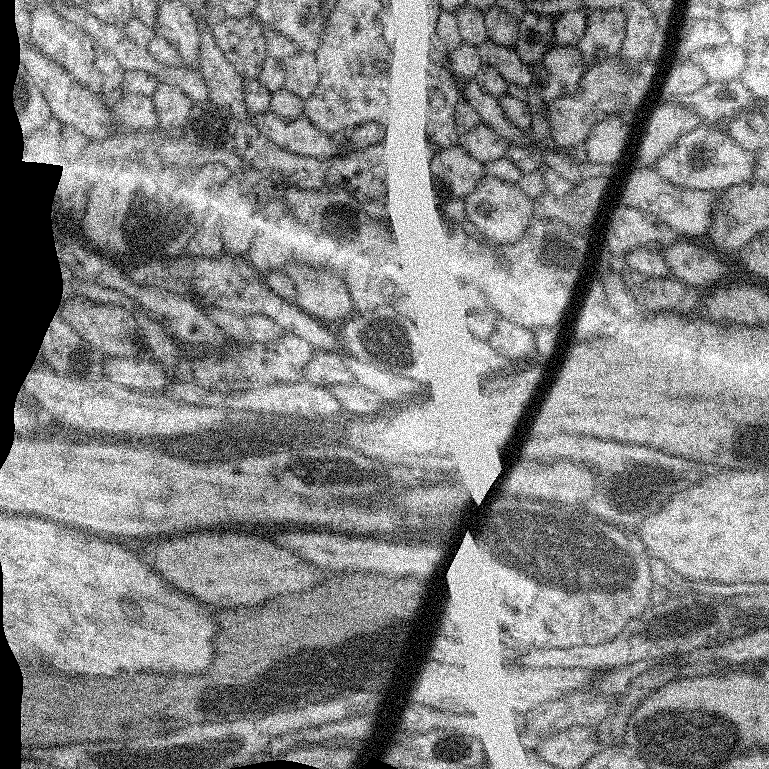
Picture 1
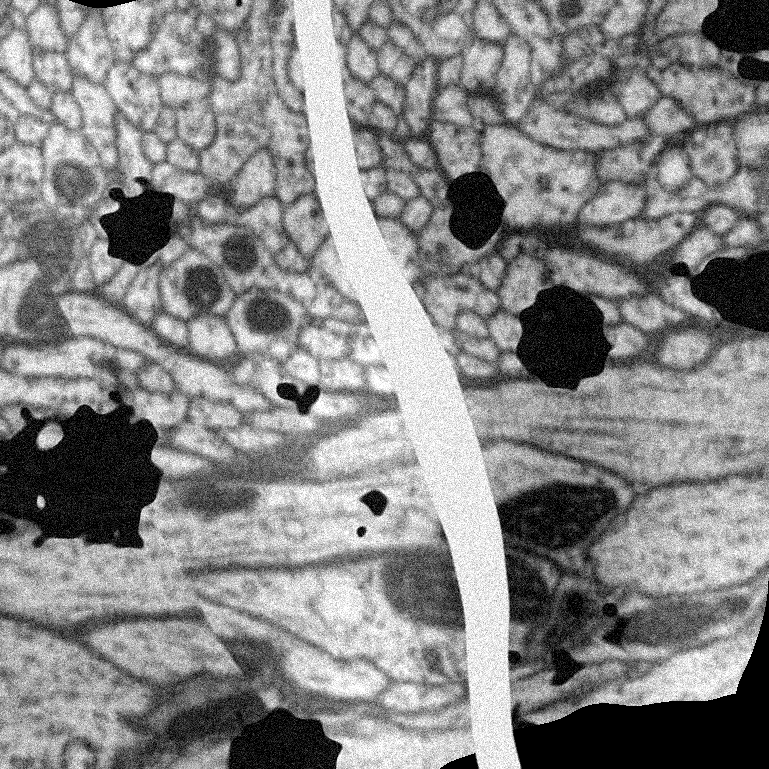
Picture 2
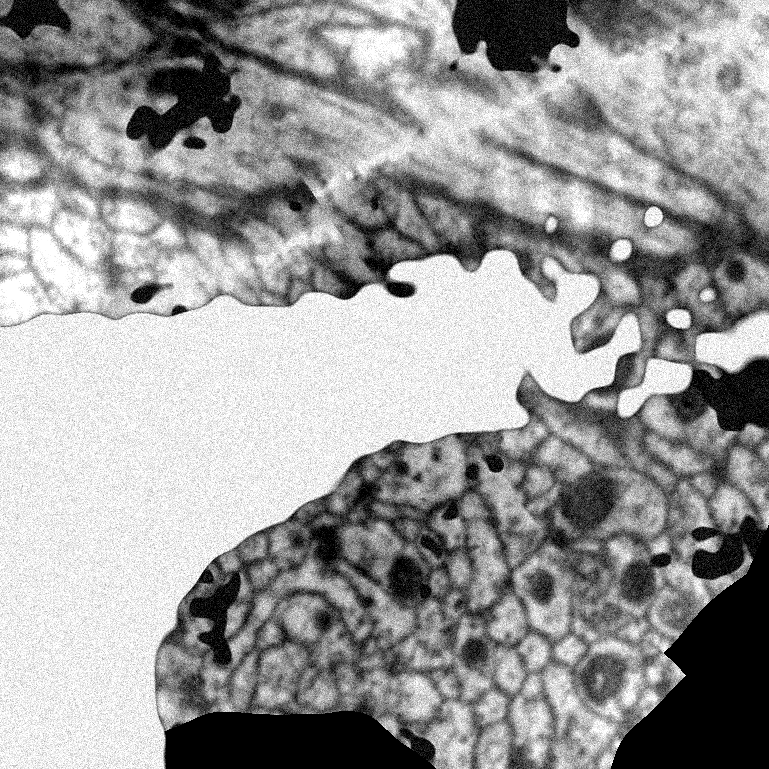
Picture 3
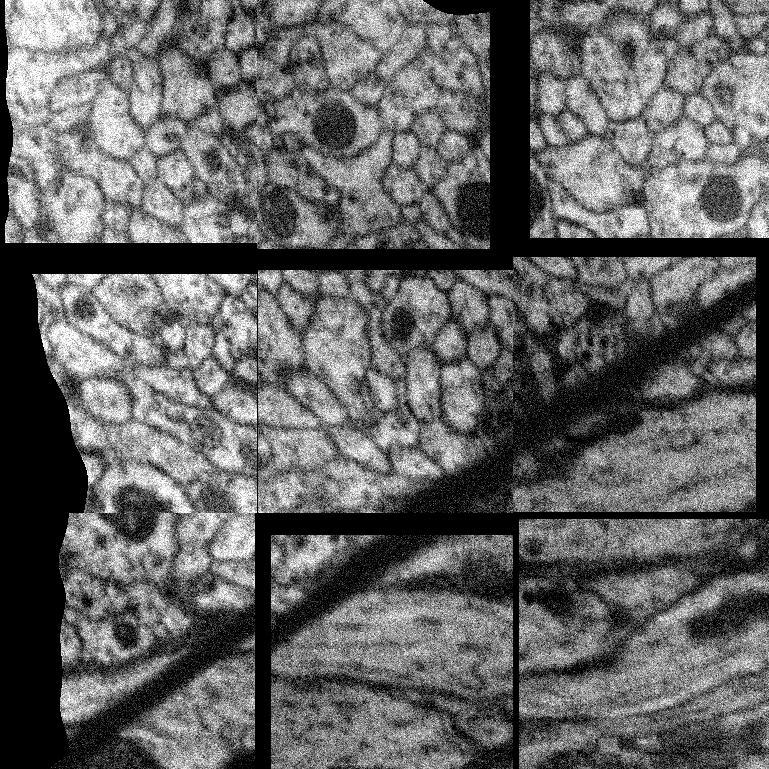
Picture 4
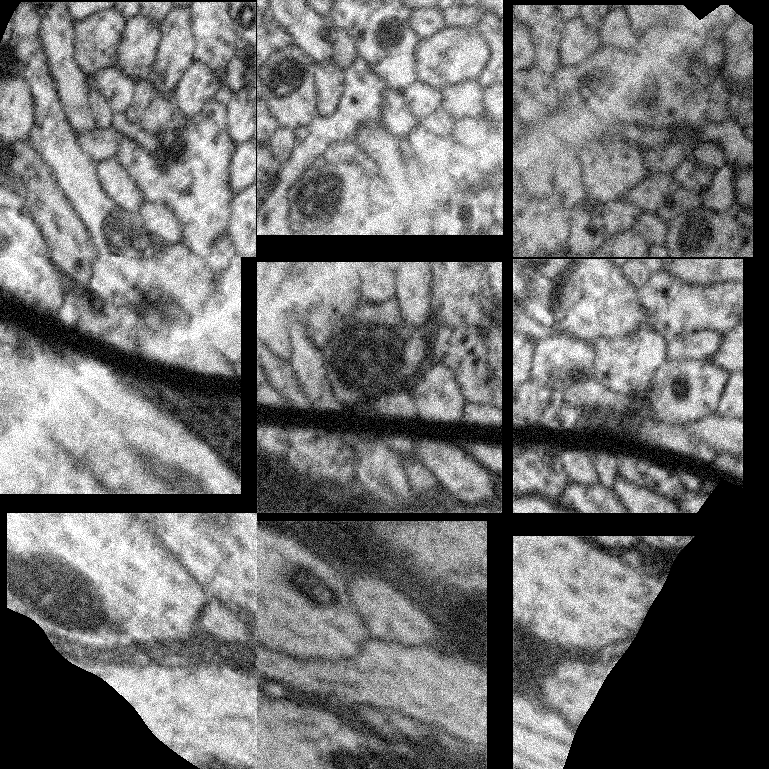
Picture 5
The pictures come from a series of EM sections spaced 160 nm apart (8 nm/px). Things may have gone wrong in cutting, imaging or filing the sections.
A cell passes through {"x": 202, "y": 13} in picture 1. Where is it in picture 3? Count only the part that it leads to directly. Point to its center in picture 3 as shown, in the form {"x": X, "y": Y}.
{"x": 472, "y": 662}

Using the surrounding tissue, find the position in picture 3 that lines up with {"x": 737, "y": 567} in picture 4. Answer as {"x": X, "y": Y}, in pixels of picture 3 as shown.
{"x": 157, "y": 38}

